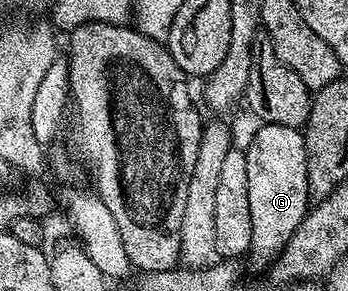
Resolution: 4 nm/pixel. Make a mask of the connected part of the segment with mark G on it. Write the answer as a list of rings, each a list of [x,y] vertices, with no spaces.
[[[263,124],[255,132],[255,137],[245,144],[249,169],[249,218],[253,218],[253,238],[250,259],[270,265],[279,251],[293,238],[297,226],[309,211],[309,174],[305,138],[298,128]]]

